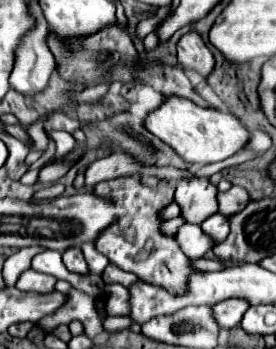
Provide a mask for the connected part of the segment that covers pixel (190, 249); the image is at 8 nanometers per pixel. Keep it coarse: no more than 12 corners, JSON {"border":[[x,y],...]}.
{"border":[[183,225],[175,237],[185,255],[201,259],[215,241],[201,225]]}

